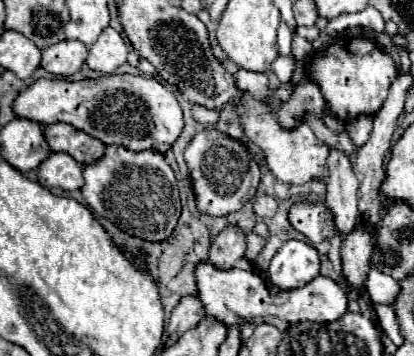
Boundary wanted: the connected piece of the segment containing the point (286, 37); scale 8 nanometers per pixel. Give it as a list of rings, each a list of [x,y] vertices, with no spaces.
[[[282,20],[280,28],[278,28],[278,46],[280,46],[280,56],[292,56],[292,32],[288,28],[288,24]]]

